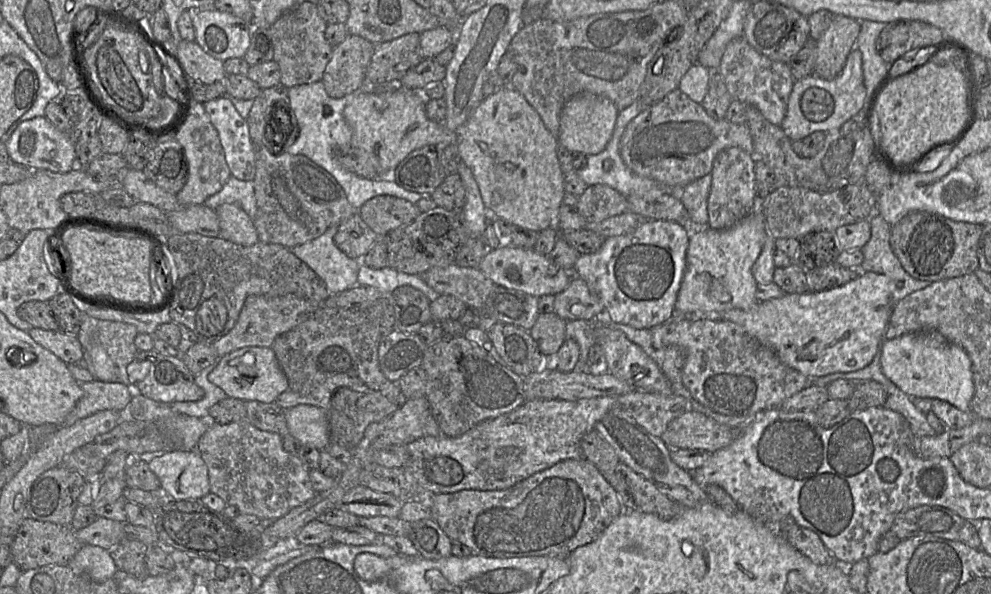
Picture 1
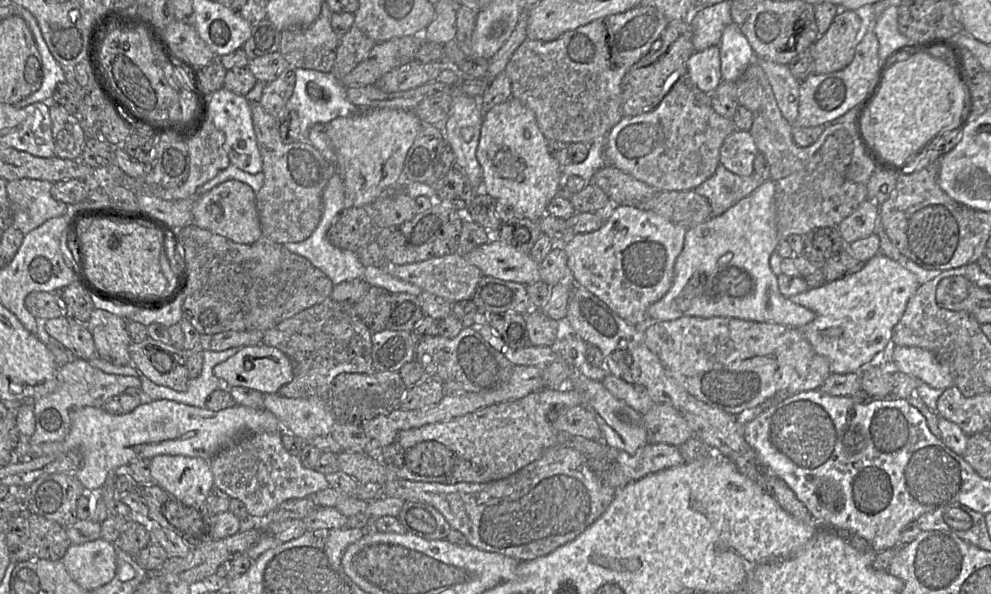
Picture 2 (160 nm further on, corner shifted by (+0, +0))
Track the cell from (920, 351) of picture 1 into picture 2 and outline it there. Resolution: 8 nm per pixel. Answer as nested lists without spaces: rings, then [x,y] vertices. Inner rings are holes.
[[[894,346],[892,361],[897,370],[932,388],[946,390],[954,386],[949,369],[928,350],[919,347]]]

